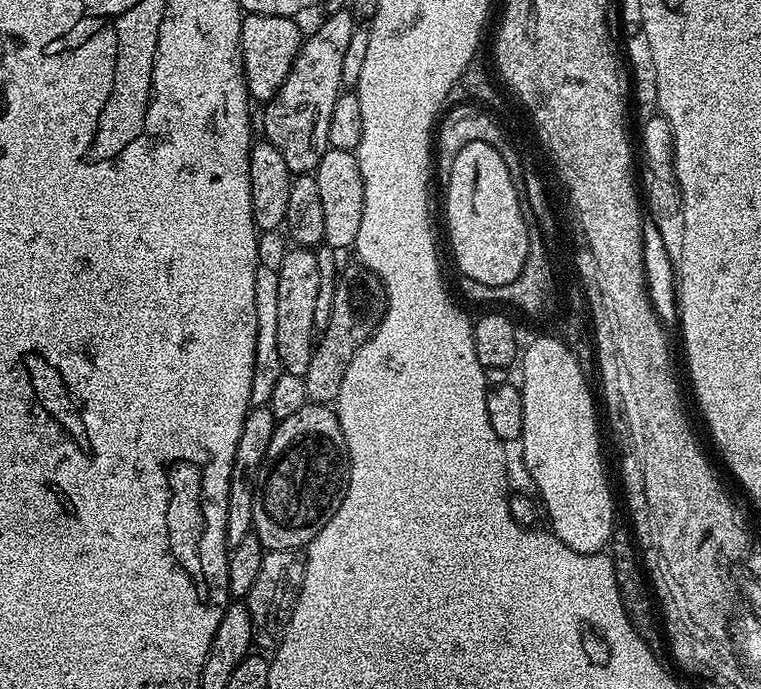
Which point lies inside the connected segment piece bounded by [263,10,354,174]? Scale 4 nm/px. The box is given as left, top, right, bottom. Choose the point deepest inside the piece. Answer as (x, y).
(297, 120)

